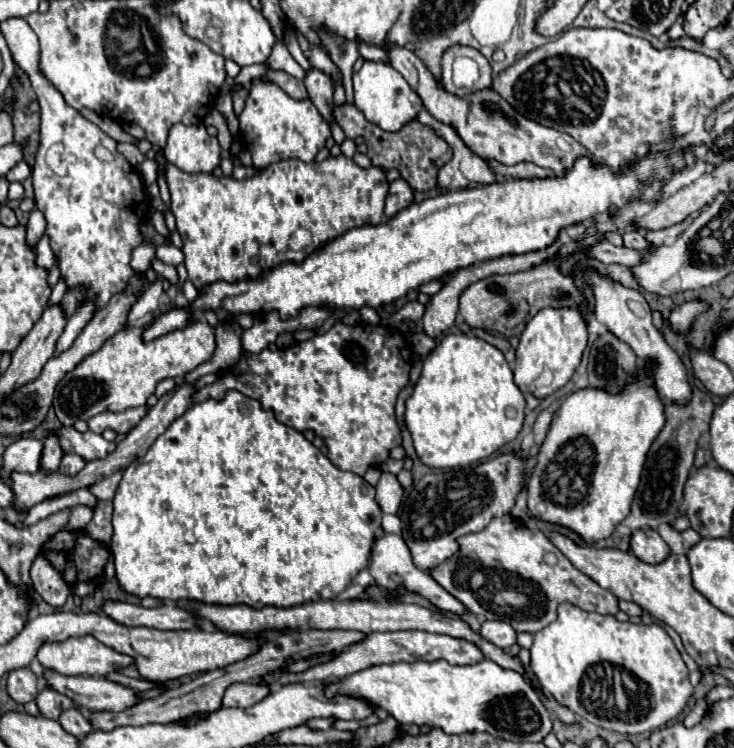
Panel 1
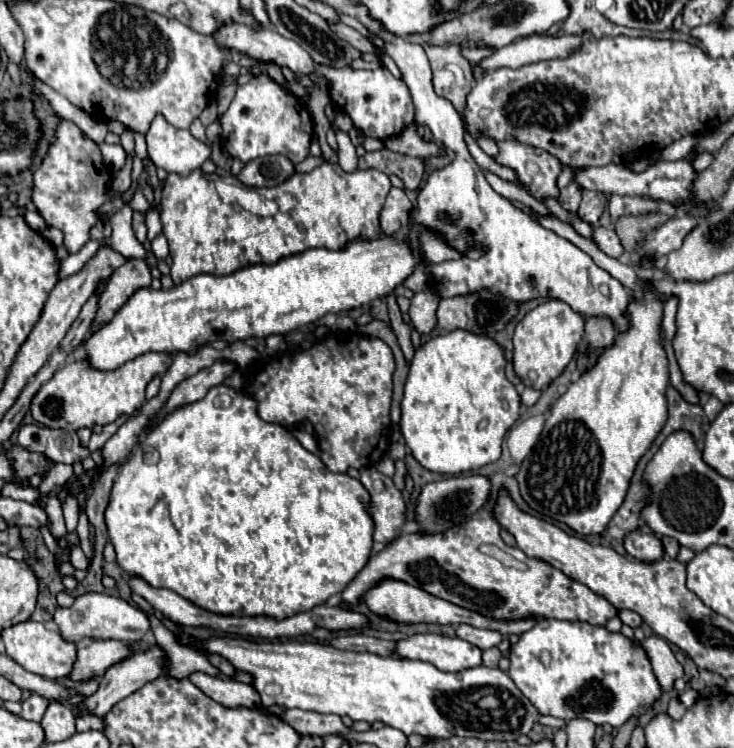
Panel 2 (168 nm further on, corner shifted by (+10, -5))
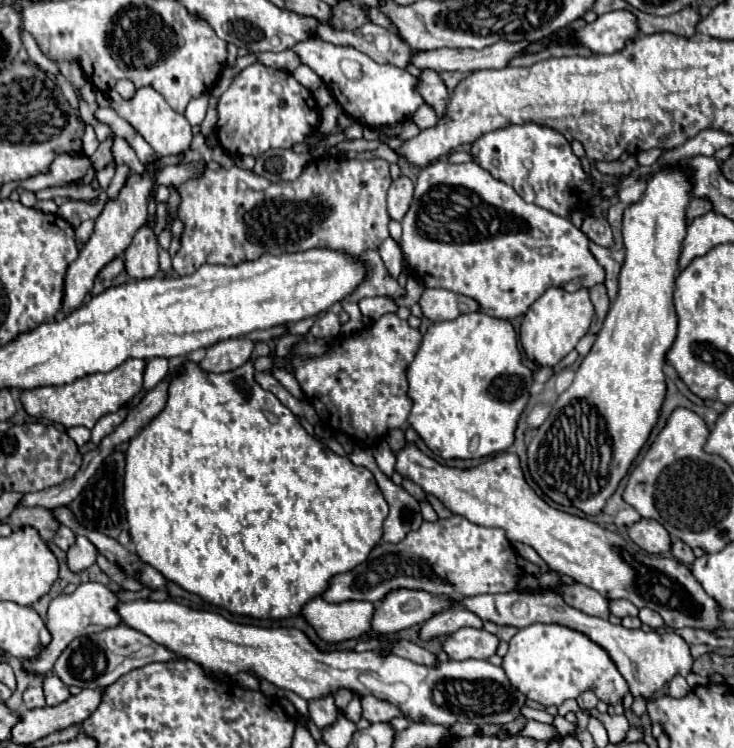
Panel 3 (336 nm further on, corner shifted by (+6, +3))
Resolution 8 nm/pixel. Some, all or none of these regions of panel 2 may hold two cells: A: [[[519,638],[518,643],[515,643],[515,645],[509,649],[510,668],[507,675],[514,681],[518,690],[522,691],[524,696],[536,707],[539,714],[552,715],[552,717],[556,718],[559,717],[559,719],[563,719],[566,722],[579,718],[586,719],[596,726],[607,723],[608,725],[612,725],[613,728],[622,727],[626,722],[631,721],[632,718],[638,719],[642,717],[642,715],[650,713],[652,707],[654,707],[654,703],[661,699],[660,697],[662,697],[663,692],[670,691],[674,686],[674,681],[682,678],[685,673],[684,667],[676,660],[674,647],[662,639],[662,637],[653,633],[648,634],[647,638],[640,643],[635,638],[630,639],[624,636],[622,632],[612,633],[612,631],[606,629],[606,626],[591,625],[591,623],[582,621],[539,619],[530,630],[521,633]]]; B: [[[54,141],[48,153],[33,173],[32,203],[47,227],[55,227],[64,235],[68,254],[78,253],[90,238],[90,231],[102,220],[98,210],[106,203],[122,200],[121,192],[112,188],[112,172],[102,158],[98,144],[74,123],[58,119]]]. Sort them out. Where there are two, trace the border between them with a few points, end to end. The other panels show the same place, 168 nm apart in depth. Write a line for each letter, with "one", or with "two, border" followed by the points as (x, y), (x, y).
A: two, border (641, 643), (649, 658), (653, 673), (663, 691)
B: one

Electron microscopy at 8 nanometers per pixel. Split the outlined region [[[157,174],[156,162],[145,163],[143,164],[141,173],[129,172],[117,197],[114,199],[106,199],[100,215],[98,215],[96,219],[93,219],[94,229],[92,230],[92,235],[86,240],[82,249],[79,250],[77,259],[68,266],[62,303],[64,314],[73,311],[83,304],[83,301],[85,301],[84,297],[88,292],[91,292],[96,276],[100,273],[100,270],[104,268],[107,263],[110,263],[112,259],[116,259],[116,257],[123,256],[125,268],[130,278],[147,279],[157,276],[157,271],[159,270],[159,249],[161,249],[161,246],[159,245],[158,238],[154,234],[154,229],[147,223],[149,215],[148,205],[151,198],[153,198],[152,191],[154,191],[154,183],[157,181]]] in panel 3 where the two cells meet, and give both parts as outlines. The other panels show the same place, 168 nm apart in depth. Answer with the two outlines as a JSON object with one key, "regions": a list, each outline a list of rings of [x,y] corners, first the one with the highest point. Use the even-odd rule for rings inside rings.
{"regions":[[[[156,162],[145,163],[141,173],[129,172],[117,197],[106,199],[100,215],[93,219],[94,229],[92,235],[86,240],[82,249],[79,250],[77,259],[68,266],[62,303],[64,314],[83,304],[84,297],[88,292],[91,292],[100,270],[112,259],[123,256],[138,229],[147,223],[148,205],[151,198],[153,198],[152,191],[154,191],[154,183],[157,181],[157,174]]],[[[145,223],[138,229],[132,243],[123,255],[128,276],[134,279],[147,279],[157,276],[159,270],[159,240],[154,229]]]]}

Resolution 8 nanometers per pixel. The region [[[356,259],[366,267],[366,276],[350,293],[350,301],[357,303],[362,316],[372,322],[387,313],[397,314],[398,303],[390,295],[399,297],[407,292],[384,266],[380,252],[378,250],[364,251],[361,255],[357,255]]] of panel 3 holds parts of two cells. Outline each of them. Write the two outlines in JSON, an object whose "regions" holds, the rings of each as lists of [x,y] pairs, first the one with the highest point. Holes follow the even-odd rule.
{"regions":[[[[378,250],[364,251],[361,255],[357,255],[356,259],[366,267],[366,276],[360,285],[350,293],[350,301],[358,303],[360,299],[366,297],[383,295],[399,297],[407,293],[405,288],[398,284],[397,278],[392,277],[388,268],[384,266]]],[[[387,295],[362,298],[357,305],[362,312],[362,316],[367,317],[372,322],[377,321],[379,317],[387,313],[397,314],[399,309],[398,303]]]]}

